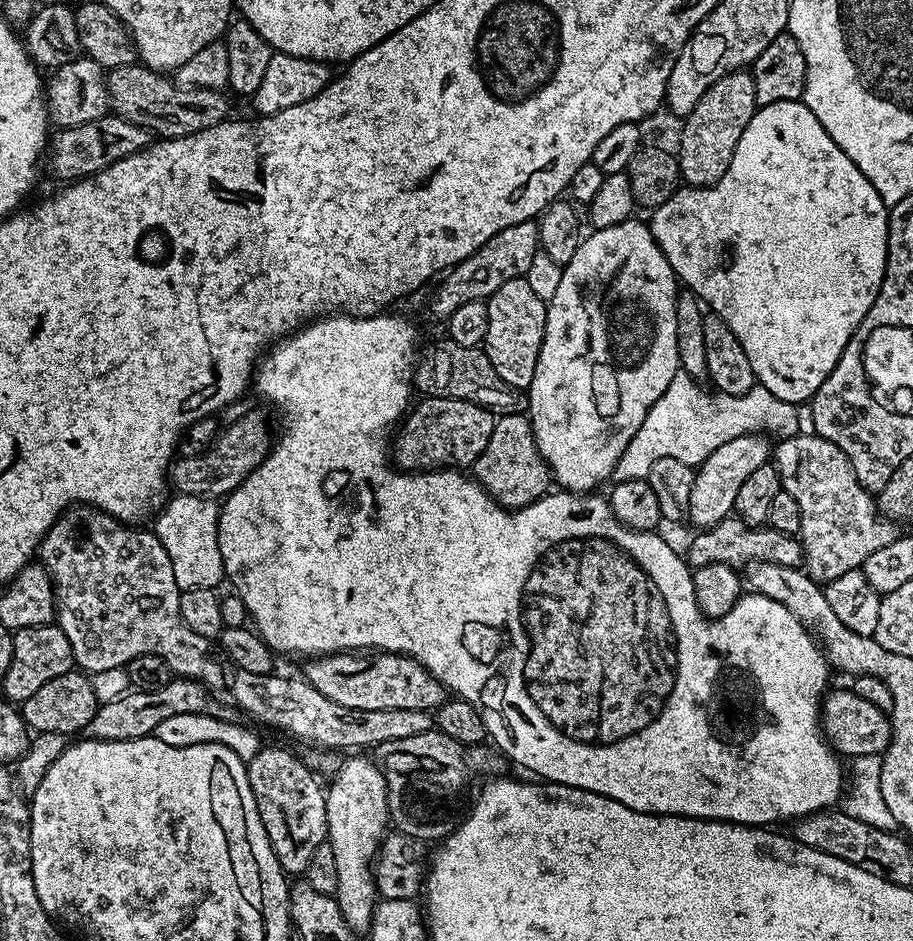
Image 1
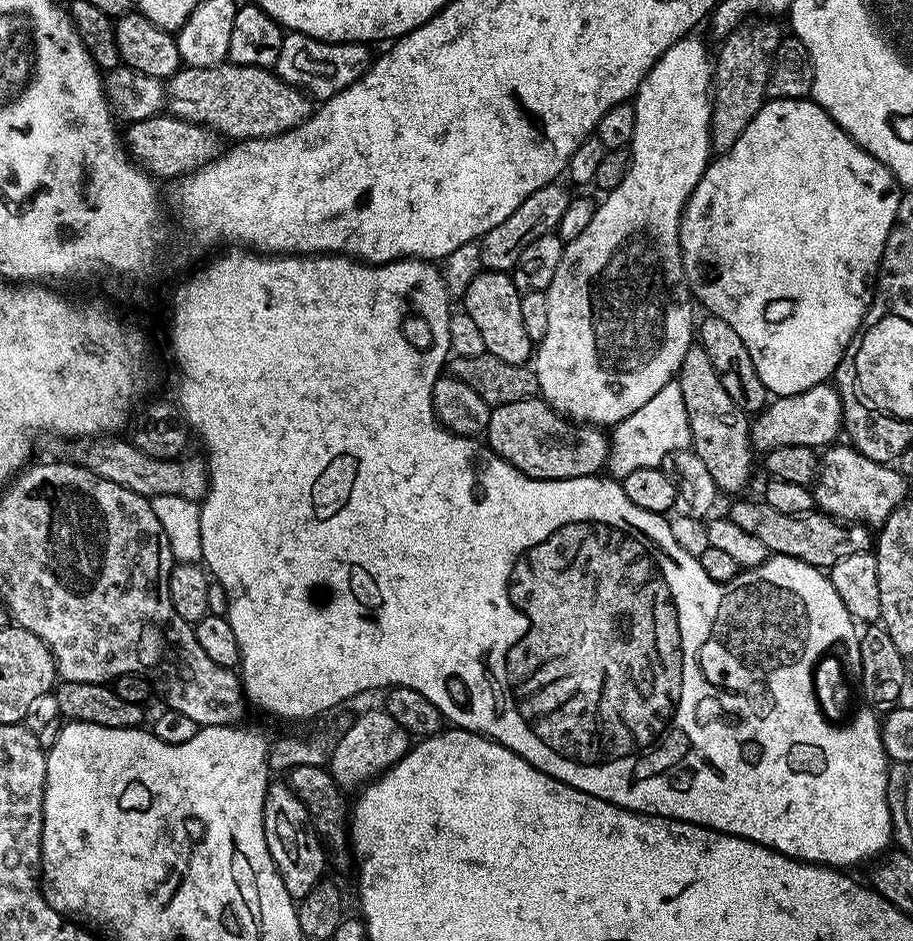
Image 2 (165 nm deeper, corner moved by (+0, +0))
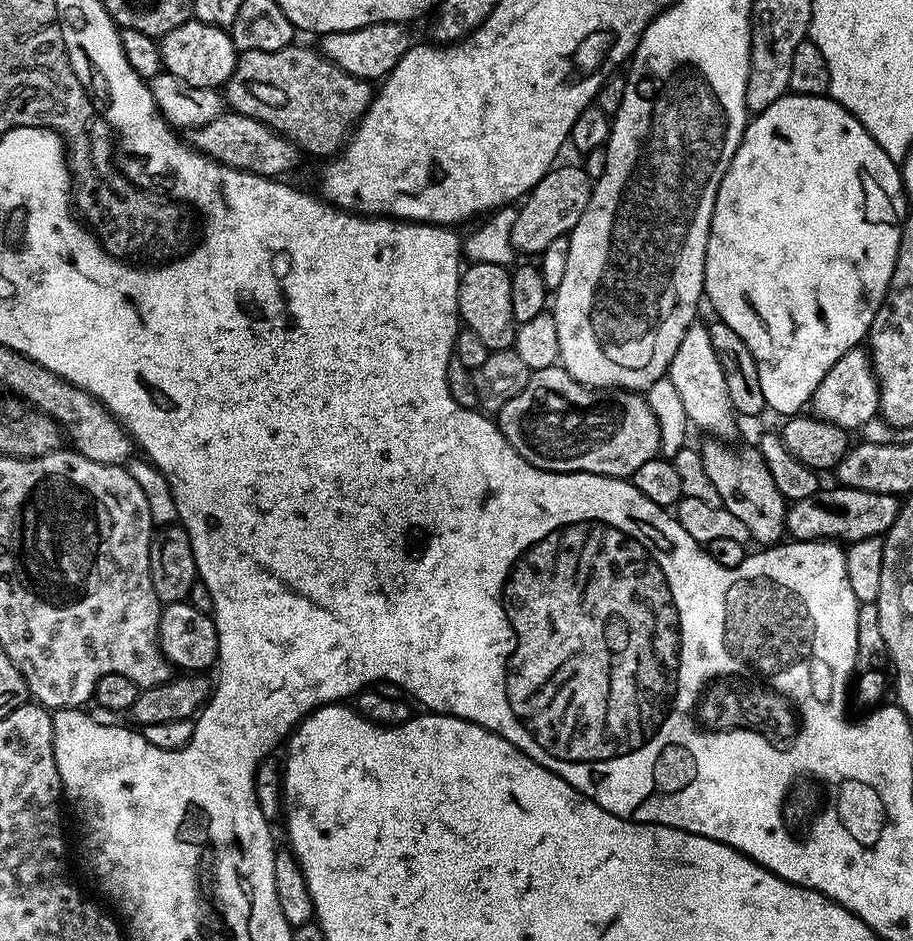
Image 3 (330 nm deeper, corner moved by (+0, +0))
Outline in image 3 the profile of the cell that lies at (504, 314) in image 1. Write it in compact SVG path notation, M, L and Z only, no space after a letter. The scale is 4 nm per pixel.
M469 263L460 274L458 306L463 327L478 334L478 338L482 338L482 342L494 352L511 349L516 343L518 325L514 306L510 306L511 281L511 271L502 265Z

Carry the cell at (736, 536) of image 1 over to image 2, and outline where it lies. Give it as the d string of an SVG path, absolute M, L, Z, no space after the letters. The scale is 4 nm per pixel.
M744 498L737 499L737 504L726 512L727 519L742 526L746 534L754 534L762 538L762 546L766 546L769 553L777 556L798 558L815 568L830 570L849 554L867 552L873 547L873 533L868 533L871 531L859 522L841 522L836 517L819 510L813 510L801 516L791 516L774 510L774 506L764 503L763 499L742 499Z

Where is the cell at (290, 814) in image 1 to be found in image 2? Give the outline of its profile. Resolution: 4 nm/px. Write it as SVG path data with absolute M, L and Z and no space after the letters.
M269 783L264 795L264 833L270 858L274 862L277 874L282 878L282 886L286 886L293 898L310 894L310 890L314 890L314 886L319 884L325 875L326 849L308 820L306 806L287 783Z

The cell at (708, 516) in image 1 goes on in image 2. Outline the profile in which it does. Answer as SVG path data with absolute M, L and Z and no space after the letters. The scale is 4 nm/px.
M825 382L793 396L775 397L751 421L751 447L760 454L778 446L806 446L820 450L831 445L839 437L836 435L841 435L843 427L840 394L831 383Z

